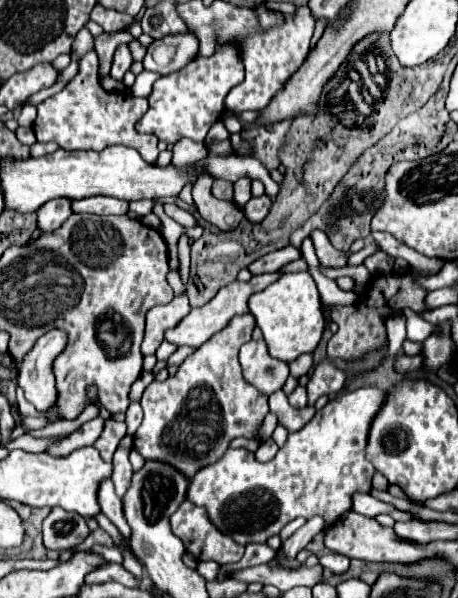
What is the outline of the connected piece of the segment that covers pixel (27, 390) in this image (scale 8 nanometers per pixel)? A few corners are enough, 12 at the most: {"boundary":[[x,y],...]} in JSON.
{"boundary":[[50,330],[18,366],[18,386],[40,414],[56,404],[52,360],[66,334]]}

